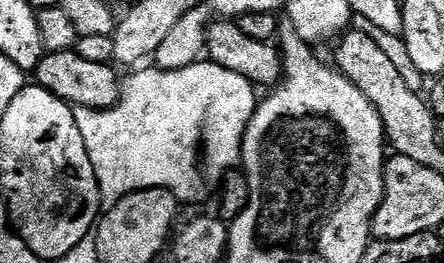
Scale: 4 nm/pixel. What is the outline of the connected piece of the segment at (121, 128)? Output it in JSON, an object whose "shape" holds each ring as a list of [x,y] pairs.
{"shape":[[[206,61],[204,63],[205,66],[201,65],[194,64],[187,68],[179,68],[178,70],[138,69],[136,72],[133,72],[138,72],[138,74],[131,75],[129,79],[126,77],[122,81],[121,99],[110,110],[91,110],[82,106],[74,109],[75,124],[79,124],[79,132],[83,136],[83,144],[87,148],[87,156],[91,156],[91,164],[95,168],[95,176],[97,177],[97,186],[101,189],[102,203],[112,204],[118,202],[123,196],[133,194],[136,190],[166,190],[174,194],[177,197],[178,203],[181,204],[195,201],[197,189],[201,186],[201,174],[197,171],[197,149],[201,146],[201,138],[205,141],[205,150],[209,153],[209,162],[215,169],[219,170],[218,172],[232,170],[242,161],[247,124],[253,119],[254,112],[259,109],[259,98],[253,95],[255,87],[246,78],[239,76],[239,72],[231,72],[227,68],[223,68],[211,61]]]}

